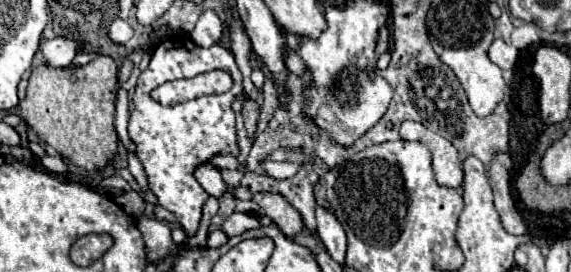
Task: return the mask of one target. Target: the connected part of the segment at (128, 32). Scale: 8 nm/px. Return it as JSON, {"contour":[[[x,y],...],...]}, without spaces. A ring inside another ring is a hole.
{"contour":[[[115,19],[115,21],[111,23],[111,27],[109,27],[109,39],[111,39],[113,43],[123,45],[125,41],[131,39],[131,35],[133,35],[133,29],[131,29],[131,25],[129,25],[127,21],[123,21],[123,19]]]}

